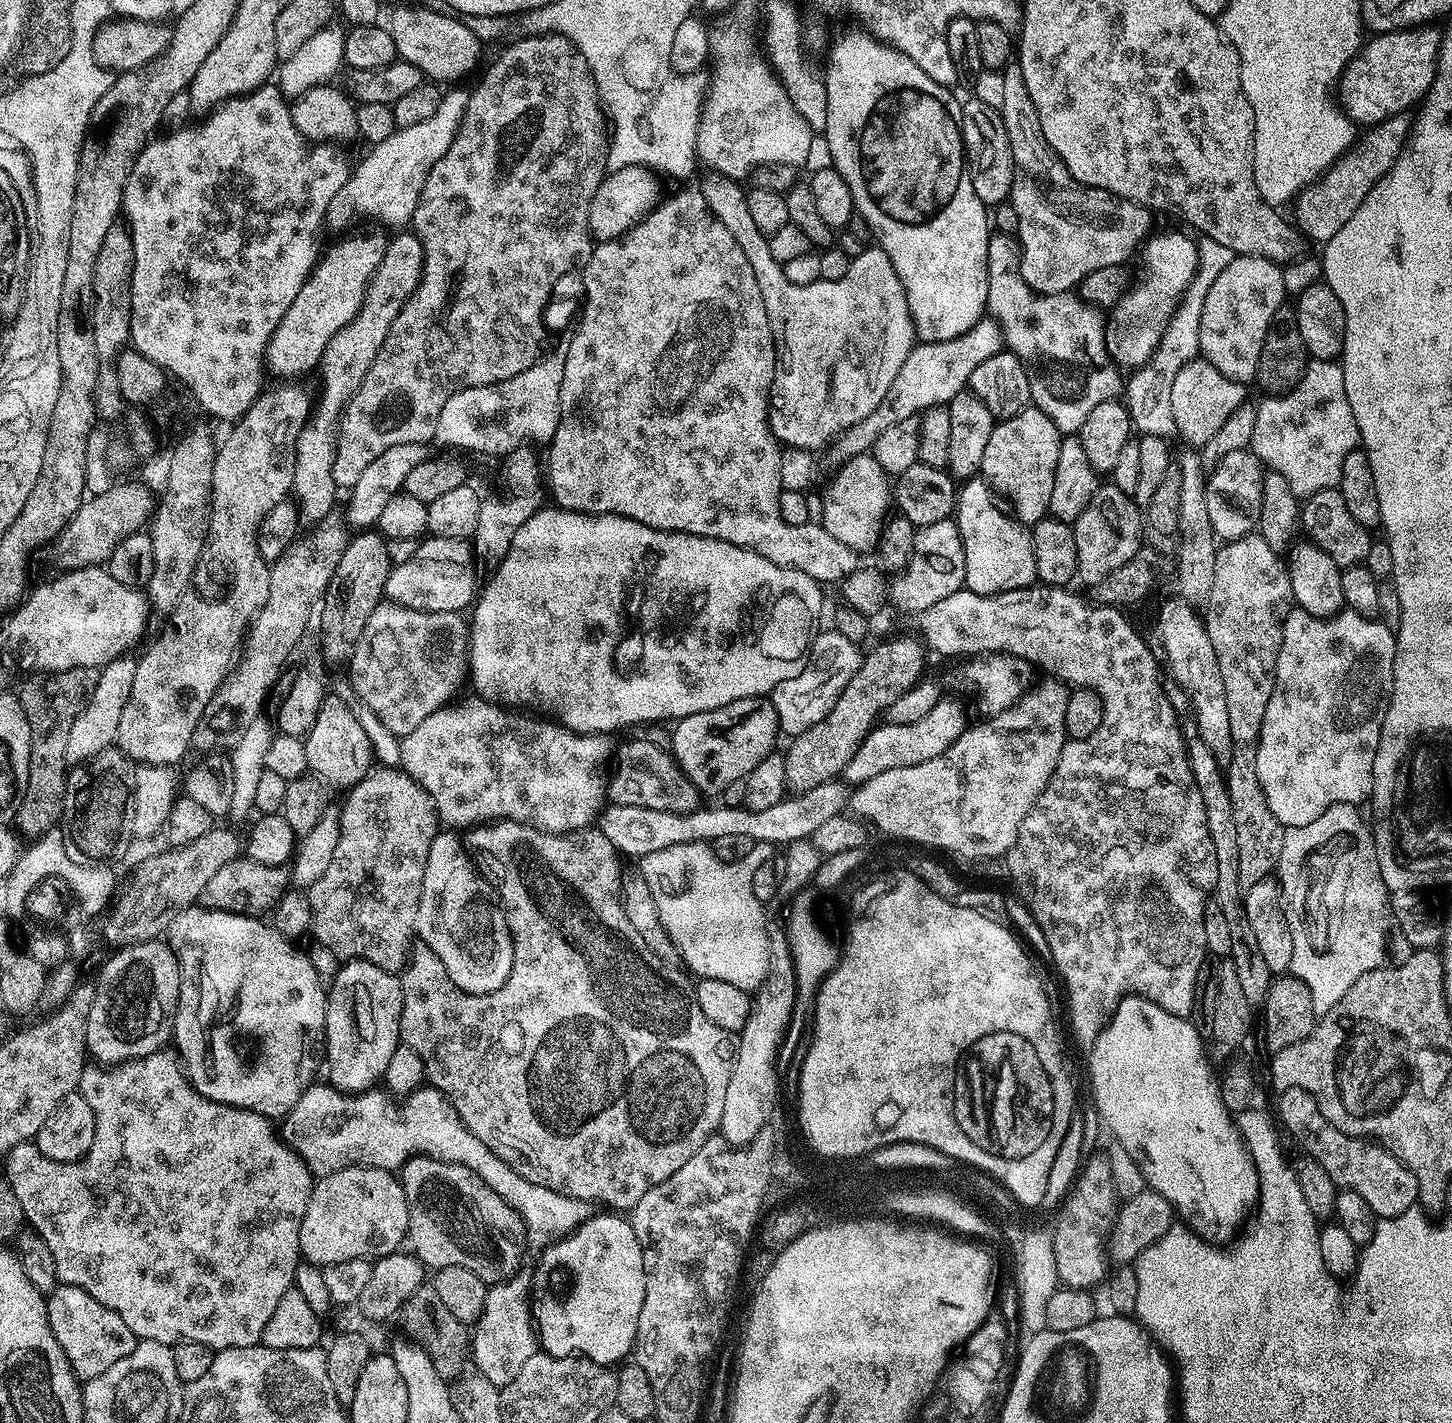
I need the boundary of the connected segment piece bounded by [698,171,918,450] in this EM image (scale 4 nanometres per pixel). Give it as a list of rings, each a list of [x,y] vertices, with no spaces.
[[[713,171],[707,175],[698,184],[698,190],[702,198],[706,198],[706,206],[710,206],[714,218],[718,218],[718,222],[730,230],[734,242],[742,246],[742,254],[746,254],[746,262],[750,262],[750,270],[754,270],[758,290],[762,290],[762,302],[766,306],[770,330],[774,334],[776,365],[770,393],[768,425],[772,427],[772,433],[781,445],[809,450],[817,450],[820,446],[822,448],[831,438],[876,409],[878,402],[886,396],[894,374],[898,374],[902,362],[912,353],[917,343],[916,328],[912,325],[912,315],[900,279],[890,258],[886,258],[880,247],[868,246],[862,254],[852,257],[850,270],[846,270],[842,278],[819,279],[812,284],[786,282],[784,266],[779,264],[774,254],[770,254],[768,237],[750,219],[745,189],[740,189],[736,185],[739,183],[731,176],[722,176]]]

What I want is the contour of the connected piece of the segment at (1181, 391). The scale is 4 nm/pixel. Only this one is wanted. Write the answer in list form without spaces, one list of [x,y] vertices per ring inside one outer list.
[[[1203,358],[1184,365],[1170,386],[1170,391],[1176,432],[1188,446],[1203,446],[1210,442],[1210,438],[1214,438],[1216,431],[1222,427],[1222,422],[1226,422],[1226,418],[1230,418],[1230,414],[1234,414],[1234,410],[1238,410],[1238,406],[1246,400],[1245,385],[1226,378],[1222,370],[1214,370],[1214,366],[1210,366],[1210,362]]]

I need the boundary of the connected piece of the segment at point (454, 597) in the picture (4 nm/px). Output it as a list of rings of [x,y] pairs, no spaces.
[[[429,535],[417,543],[408,561],[393,567],[386,578],[384,595],[389,601],[423,612],[463,613],[478,595],[476,562],[478,556],[468,540]]]

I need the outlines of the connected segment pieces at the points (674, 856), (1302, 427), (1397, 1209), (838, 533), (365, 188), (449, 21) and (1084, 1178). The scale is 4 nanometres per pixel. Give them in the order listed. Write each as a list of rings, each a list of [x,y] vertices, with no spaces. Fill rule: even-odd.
[[[705,842],[666,846],[665,849],[646,854],[639,861],[638,872],[650,885],[650,894],[654,894],[654,902],[658,905],[658,918],[662,918],[662,926],[666,934],[670,934],[674,946],[680,951],[683,967],[693,977],[701,980],[730,982],[730,986],[738,986],[738,990],[749,994],[755,993],[760,983],[766,978],[770,963],[768,920],[764,916],[765,905],[758,898],[754,898],[752,879],[754,870],[758,870],[758,866],[762,866],[762,862],[769,859],[769,845],[756,842],[753,843],[750,854],[742,858],[742,862],[733,864],[718,862],[718,858],[714,858],[712,853],[711,843]]]
[[[1309,359],[1308,369],[1290,391],[1272,394],[1264,399],[1268,400],[1256,404],[1250,450],[1260,459],[1265,469],[1282,474],[1290,490],[1294,490],[1294,494],[1301,498],[1318,494],[1318,490],[1339,488],[1342,462],[1346,462],[1346,454],[1357,451],[1360,444],[1358,422],[1354,422],[1354,410],[1350,410],[1350,398],[1346,398],[1343,367],[1336,360]]]
[[[1285,1088],[1279,1093],[1279,1096],[1280,1101],[1276,1104],[1277,1110],[1280,1111],[1280,1118],[1278,1114],[1279,1123],[1281,1120],[1285,1130],[1308,1151],[1305,1152],[1307,1159],[1316,1160],[1318,1166],[1322,1166],[1322,1170],[1326,1170],[1326,1174],[1330,1174],[1337,1189],[1354,1190],[1354,1194],[1359,1194],[1370,1206],[1370,1210],[1374,1210],[1377,1218],[1397,1216],[1406,1210],[1417,1207],[1420,1198],[1418,1182],[1414,1178],[1414,1174],[1410,1174],[1410,1170],[1406,1170],[1406,1166],[1402,1166],[1402,1162],[1398,1162],[1398,1158],[1391,1156],[1387,1150],[1373,1141],[1358,1136],[1348,1136],[1342,1130],[1335,1128],[1324,1117],[1322,1110],[1318,1110],[1318,1102],[1310,1094],[1306,1094],[1306,1090]]]
[[[870,454],[850,458],[835,472],[836,477],[824,492],[824,505],[818,508],[819,523],[832,537],[838,538],[842,546],[850,546],[850,550],[858,554],[871,553],[889,519],[888,507],[891,509],[894,504],[890,477]]]
[[[460,86],[449,87],[441,95],[438,110],[434,110],[431,118],[426,118],[426,122],[417,122],[415,126],[397,128],[394,134],[390,134],[390,138],[386,138],[386,142],[371,145],[367,149],[369,152],[365,154],[364,161],[357,168],[355,165],[351,169],[347,182],[338,190],[338,194],[334,194],[326,215],[327,226],[329,224],[332,228],[348,228],[351,226],[352,220],[358,219],[359,216],[365,216],[368,220],[377,220],[378,223],[392,228],[391,230],[400,230],[411,225],[412,215],[418,206],[422,190],[426,186],[426,178],[430,174],[434,162],[438,162],[438,158],[442,158],[442,154],[446,154],[450,142],[456,137],[457,127],[468,105],[468,97],[469,93],[463,92]]]
[[[400,4],[386,21],[390,38],[394,38],[397,57],[414,65],[429,81],[439,82],[444,86],[460,82],[463,76],[470,75],[475,70],[482,51],[480,40],[474,38],[474,34],[470,34],[466,26],[462,26],[459,18],[452,14],[447,15],[443,16],[432,8]]]
[[[1089,1155],[1080,1165],[1080,1171],[1068,1195],[1064,1197],[1059,1205],[1060,1217],[1056,1220],[1056,1230],[1051,1233],[1053,1238],[1054,1262],[1057,1264],[1059,1283],[1069,1288],[1091,1289],[1100,1279],[1105,1279],[1104,1274],[1104,1239],[1108,1232],[1113,1231],[1116,1217],[1118,1215],[1118,1197],[1112,1189],[1112,1171],[1107,1155]]]

